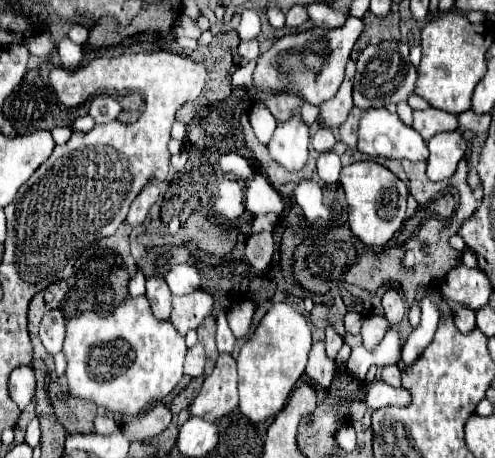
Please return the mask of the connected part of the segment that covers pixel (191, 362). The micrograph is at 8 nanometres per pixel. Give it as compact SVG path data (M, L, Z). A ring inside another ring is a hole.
M197 343L195 347L191 347L187 351L185 373L191 375L191 377L199 377L203 373L203 365L205 365L205 351L203 351L203 345Z

